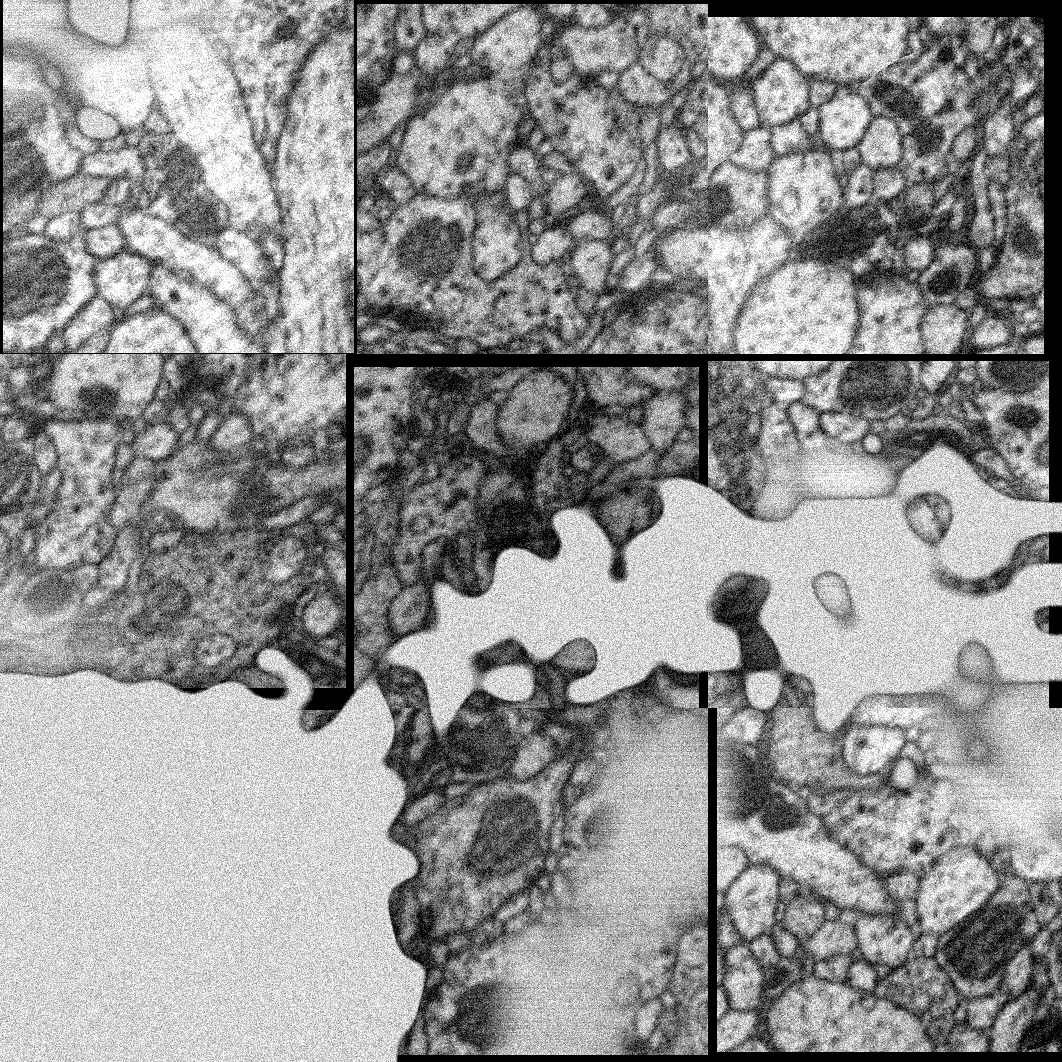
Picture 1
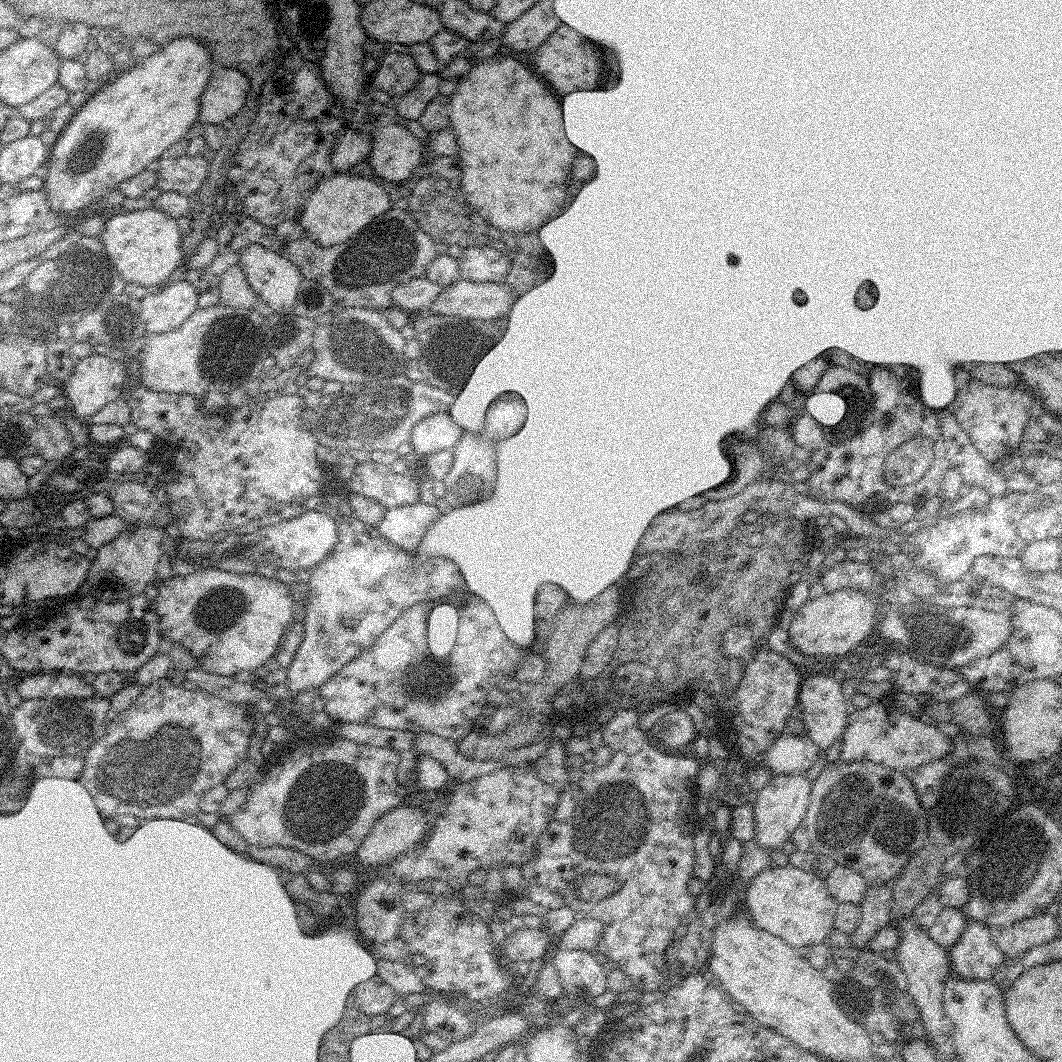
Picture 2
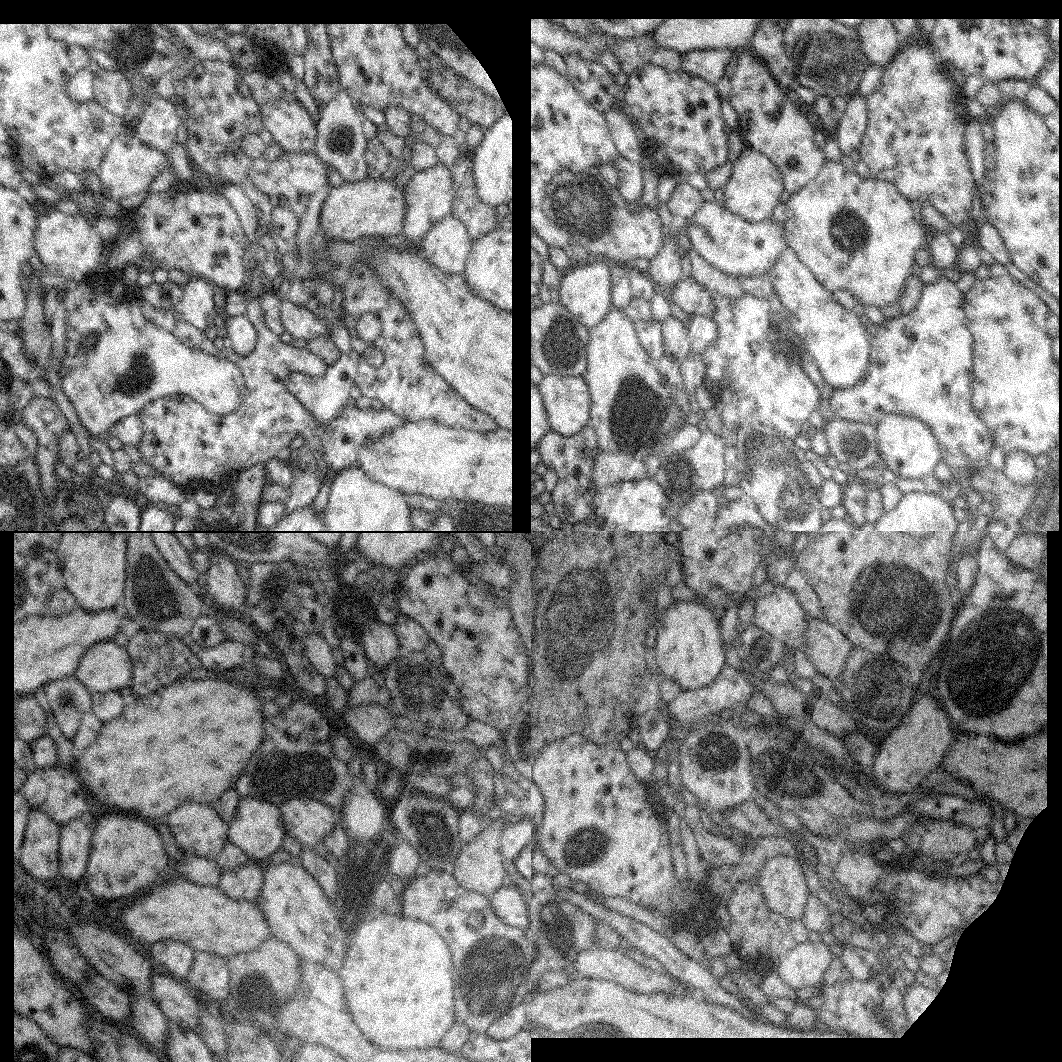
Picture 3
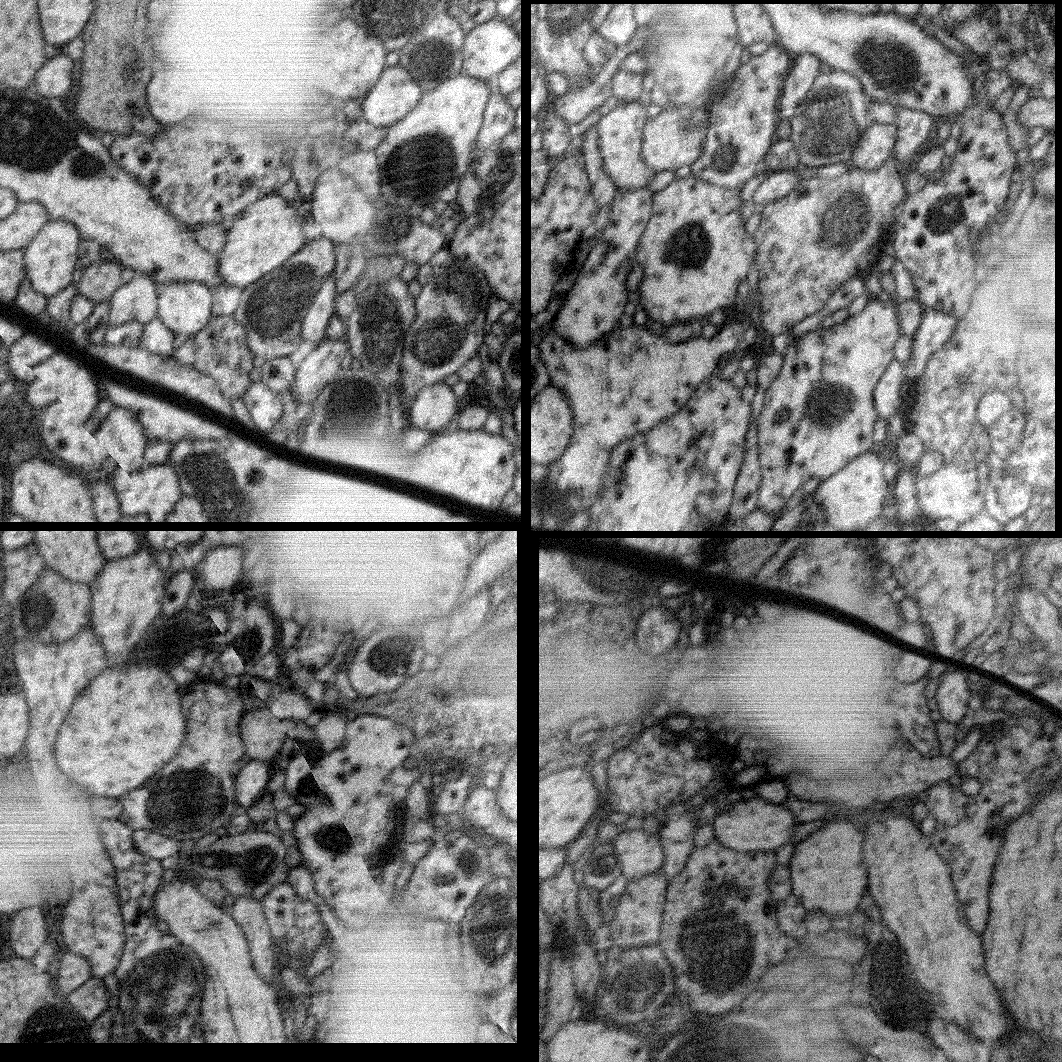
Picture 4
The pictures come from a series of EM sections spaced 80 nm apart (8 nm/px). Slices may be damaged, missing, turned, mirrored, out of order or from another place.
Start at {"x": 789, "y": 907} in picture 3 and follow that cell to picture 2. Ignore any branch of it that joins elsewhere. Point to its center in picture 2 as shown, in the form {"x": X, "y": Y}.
{"x": 1045, "y": 556}

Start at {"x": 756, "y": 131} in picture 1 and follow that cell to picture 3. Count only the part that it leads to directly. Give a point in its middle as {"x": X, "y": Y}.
{"x": 246, "y": 882}

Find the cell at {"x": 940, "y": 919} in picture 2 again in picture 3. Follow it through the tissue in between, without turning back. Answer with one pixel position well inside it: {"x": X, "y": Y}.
{"x": 1026, "y": 550}

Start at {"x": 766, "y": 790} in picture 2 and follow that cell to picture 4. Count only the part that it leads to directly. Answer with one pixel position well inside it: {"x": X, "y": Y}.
{"x": 751, "y": 825}

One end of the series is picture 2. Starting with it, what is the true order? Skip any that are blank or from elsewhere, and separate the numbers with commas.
2, 1, 4, 3

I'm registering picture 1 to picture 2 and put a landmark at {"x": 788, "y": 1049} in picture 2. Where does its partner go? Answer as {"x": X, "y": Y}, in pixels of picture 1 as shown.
{"x": 251, "y": 116}

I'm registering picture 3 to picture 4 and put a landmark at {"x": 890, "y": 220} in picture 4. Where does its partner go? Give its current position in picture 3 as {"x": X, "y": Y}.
{"x": 942, "y": 63}

